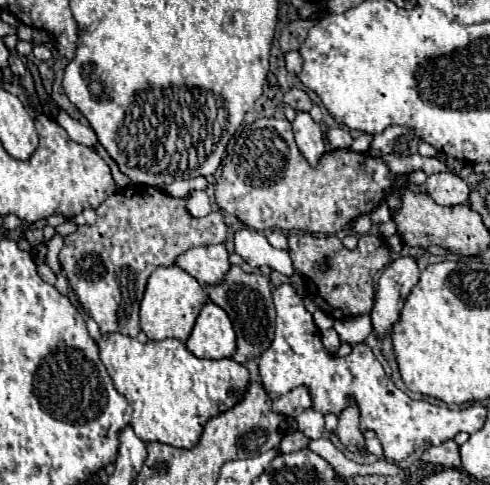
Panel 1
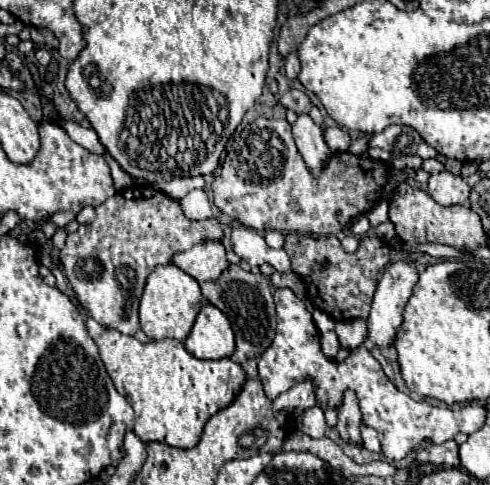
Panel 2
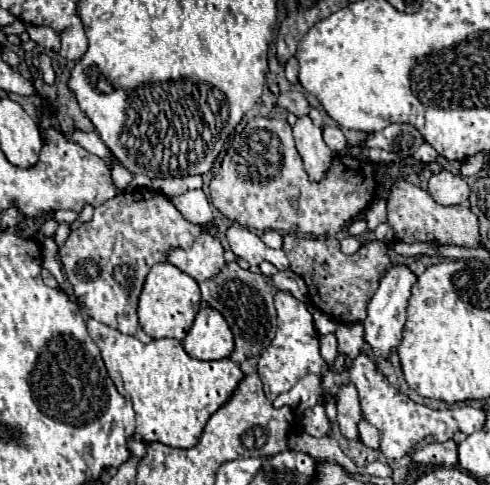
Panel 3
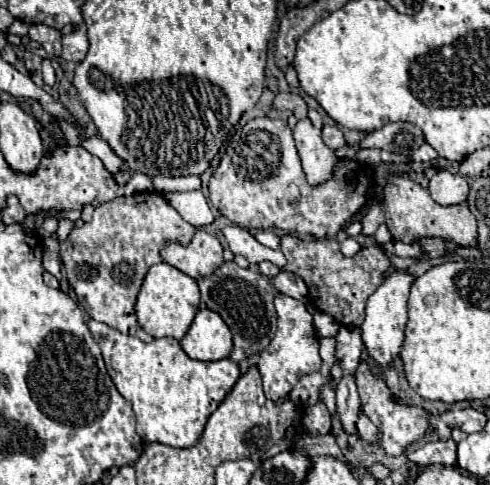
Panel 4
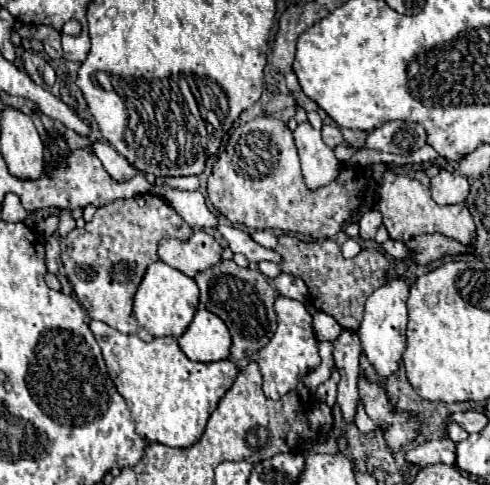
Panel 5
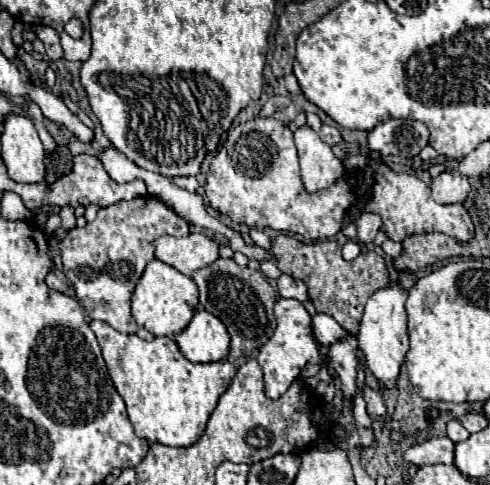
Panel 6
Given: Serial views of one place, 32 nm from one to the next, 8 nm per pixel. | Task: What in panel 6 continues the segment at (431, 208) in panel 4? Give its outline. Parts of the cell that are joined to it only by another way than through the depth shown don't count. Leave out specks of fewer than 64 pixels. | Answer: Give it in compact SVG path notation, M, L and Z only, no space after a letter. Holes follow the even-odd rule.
M368 160L368 166L376 168L374 184L370 188L372 198L364 204L364 212L380 214L382 218L382 232L390 240L404 240L408 234L424 234L424 232L442 232L460 242L468 242L474 236L474 226L470 220L468 210L462 204L438 204L430 196L430 186L422 182L414 174L398 174L390 170L384 162Z

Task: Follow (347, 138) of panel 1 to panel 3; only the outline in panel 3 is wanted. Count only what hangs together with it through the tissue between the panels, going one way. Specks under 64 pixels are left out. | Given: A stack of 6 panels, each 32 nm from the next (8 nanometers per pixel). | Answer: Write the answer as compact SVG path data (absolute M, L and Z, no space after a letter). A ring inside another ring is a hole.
M324 126L324 142L328 144L328 148L332 150L332 152L340 152L340 150L344 150L346 146L348 146L348 142L346 142L346 138L344 138L344 134L342 134L342 130L340 128L332 128L332 126Z

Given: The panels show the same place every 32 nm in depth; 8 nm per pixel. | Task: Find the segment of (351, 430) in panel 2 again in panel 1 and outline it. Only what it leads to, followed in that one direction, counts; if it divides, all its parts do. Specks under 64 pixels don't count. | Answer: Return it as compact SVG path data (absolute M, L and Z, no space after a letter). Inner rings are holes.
M348 404L348 408L344 408L344 412L340 412L340 416L338 416L338 438L350 450L364 450L364 438L360 432L360 412L356 412L356 404Z

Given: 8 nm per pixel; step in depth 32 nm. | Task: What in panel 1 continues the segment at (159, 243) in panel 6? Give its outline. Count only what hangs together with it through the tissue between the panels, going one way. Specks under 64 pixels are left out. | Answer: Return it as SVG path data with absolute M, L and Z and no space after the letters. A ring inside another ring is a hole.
M206 244L190 248L176 258L176 266L194 276L200 284L218 284L228 272L228 252L224 244Z

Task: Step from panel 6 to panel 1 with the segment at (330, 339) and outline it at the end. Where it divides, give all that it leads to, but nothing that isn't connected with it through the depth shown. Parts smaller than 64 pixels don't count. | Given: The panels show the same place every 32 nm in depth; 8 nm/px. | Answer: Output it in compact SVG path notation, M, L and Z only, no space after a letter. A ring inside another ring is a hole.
M316 310L314 312L314 322L320 328L320 332L326 332L326 330L330 330L334 326L334 320L328 314L324 314L322 310Z

